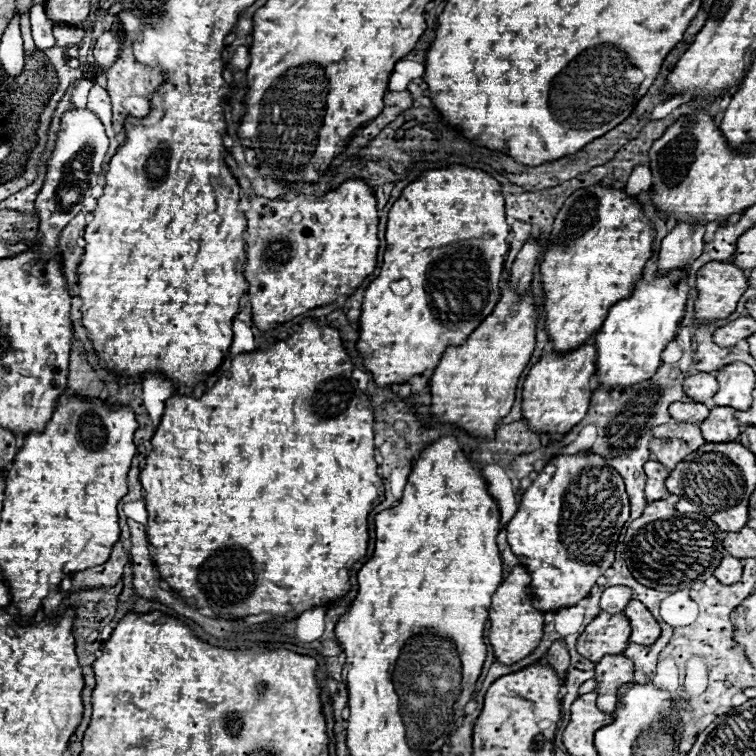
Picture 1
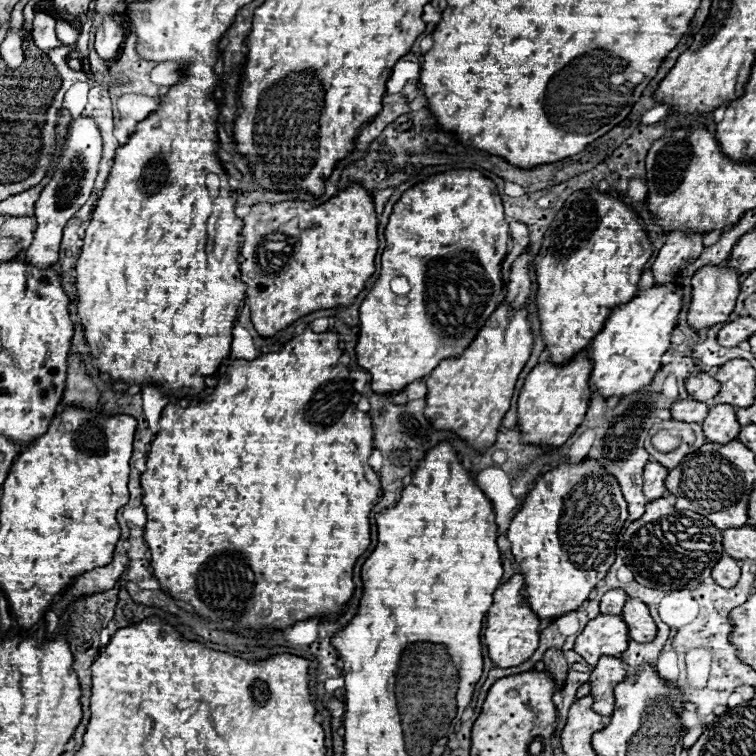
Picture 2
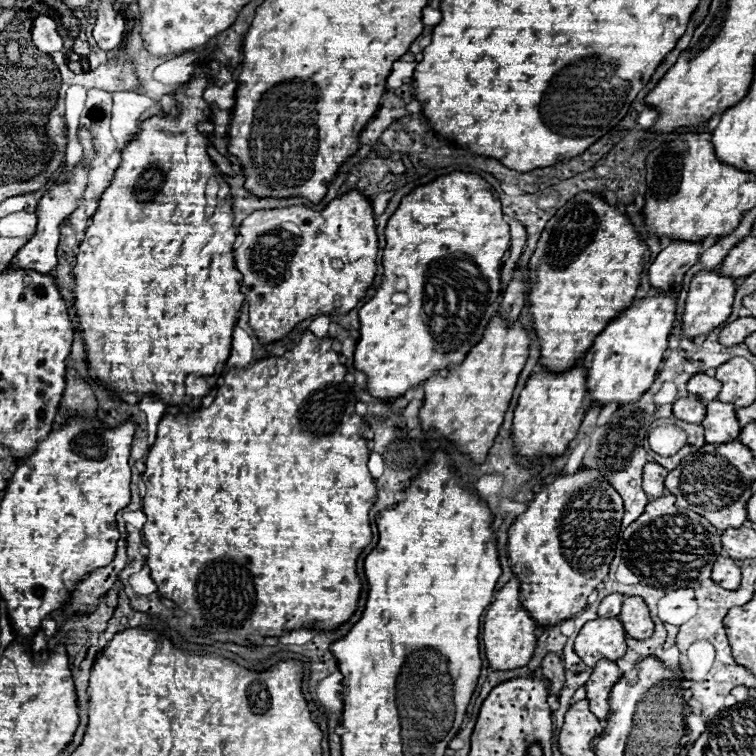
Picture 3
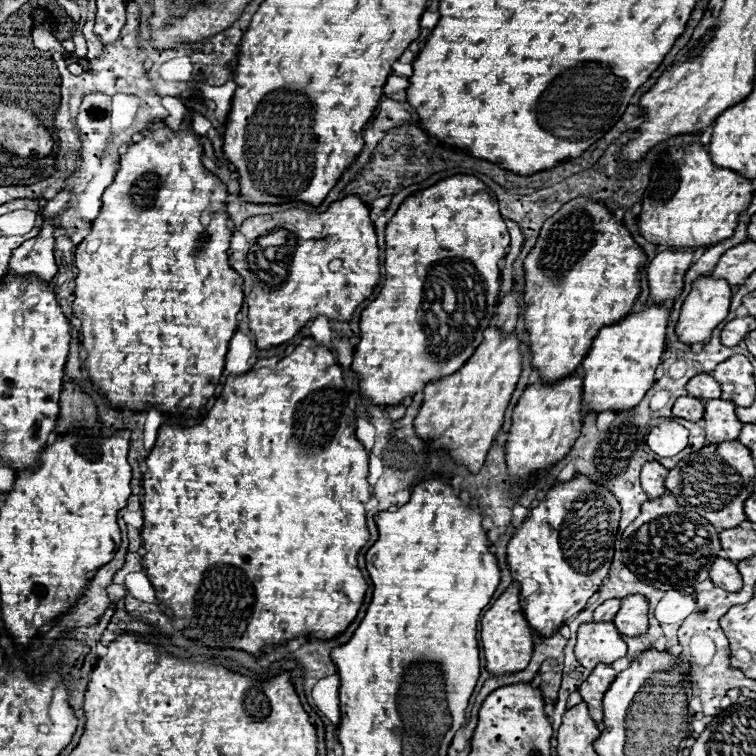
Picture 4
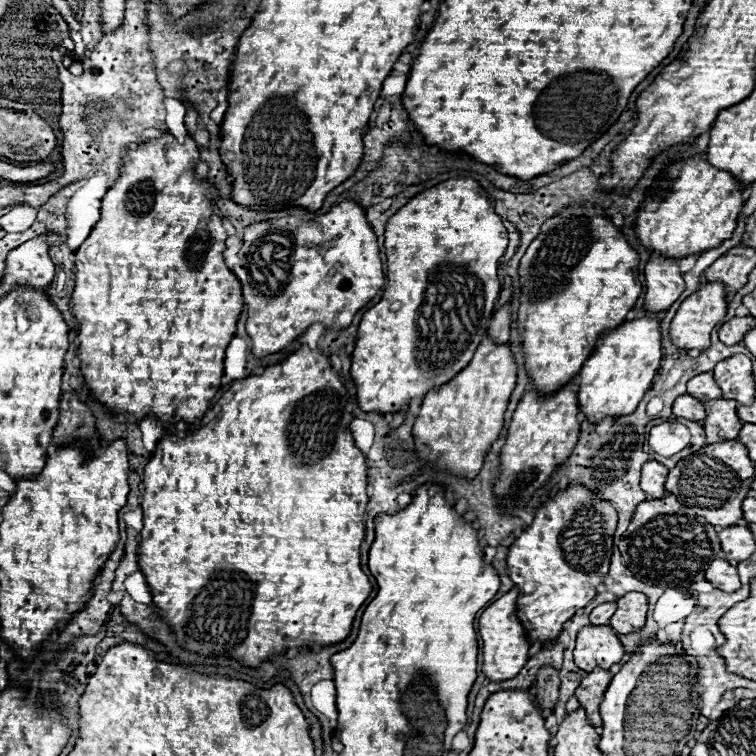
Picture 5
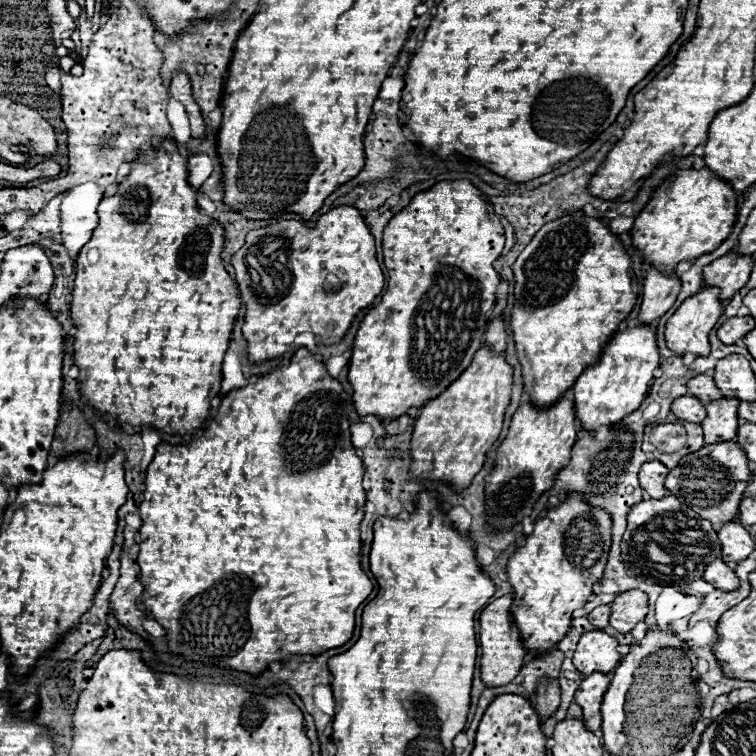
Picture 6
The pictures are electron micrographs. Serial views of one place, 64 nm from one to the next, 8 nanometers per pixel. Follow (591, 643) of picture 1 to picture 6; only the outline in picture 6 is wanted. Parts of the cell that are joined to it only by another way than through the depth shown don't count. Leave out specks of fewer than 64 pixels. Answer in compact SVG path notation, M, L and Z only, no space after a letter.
M592 630L586 632L580 642L578 648L574 652L574 666L580 674L588 676L594 672L602 672L608 674L614 670L614 666L620 662L620 654L616 652L616 638L612 638L610 634L606 634L604 630Z

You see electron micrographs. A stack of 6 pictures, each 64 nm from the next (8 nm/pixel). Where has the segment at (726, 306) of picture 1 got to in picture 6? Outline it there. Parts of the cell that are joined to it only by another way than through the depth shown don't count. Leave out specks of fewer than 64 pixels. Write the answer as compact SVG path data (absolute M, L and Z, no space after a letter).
M706 288L702 292L698 292L692 298L686 298L680 308L668 318L666 322L666 330L664 330L664 340L666 346L676 352L678 356L690 352L696 356L706 356L710 354L710 342L708 342L708 334L714 328L714 324L718 322L718 318L722 316L722 302L718 300L718 288Z

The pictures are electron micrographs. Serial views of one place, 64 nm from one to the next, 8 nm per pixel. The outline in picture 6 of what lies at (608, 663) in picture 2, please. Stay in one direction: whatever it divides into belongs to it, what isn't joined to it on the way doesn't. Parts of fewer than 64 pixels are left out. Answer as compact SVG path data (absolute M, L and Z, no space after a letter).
M594 672L582 680L574 694L574 702L582 708L582 720L586 730L598 732L600 730L600 704L604 698L606 688L610 686L610 678L606 674Z

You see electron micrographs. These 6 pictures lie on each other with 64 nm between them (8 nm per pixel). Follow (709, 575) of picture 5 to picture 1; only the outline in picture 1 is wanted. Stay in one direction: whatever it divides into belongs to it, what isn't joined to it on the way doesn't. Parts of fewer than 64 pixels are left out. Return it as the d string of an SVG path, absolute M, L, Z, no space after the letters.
M724 556L722 562L718 564L718 568L714 570L714 576L718 578L718 582L730 586L730 584L736 584L742 576L742 562L734 556Z

